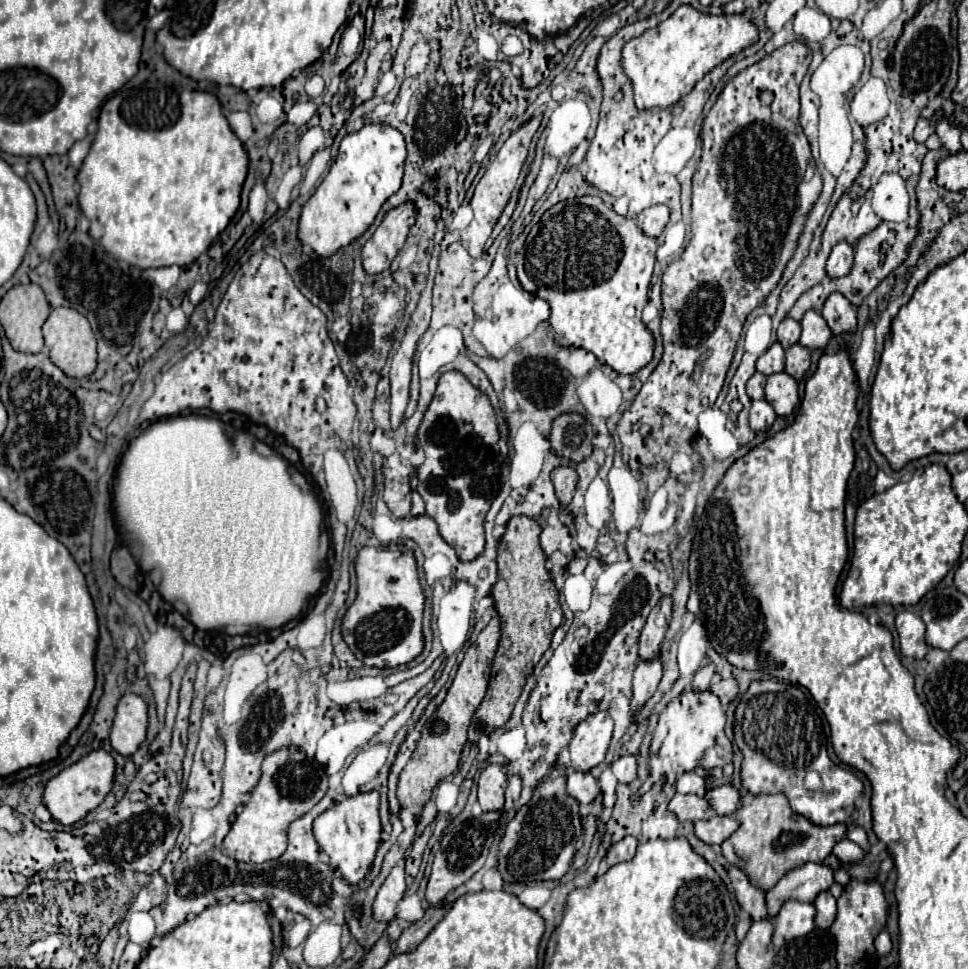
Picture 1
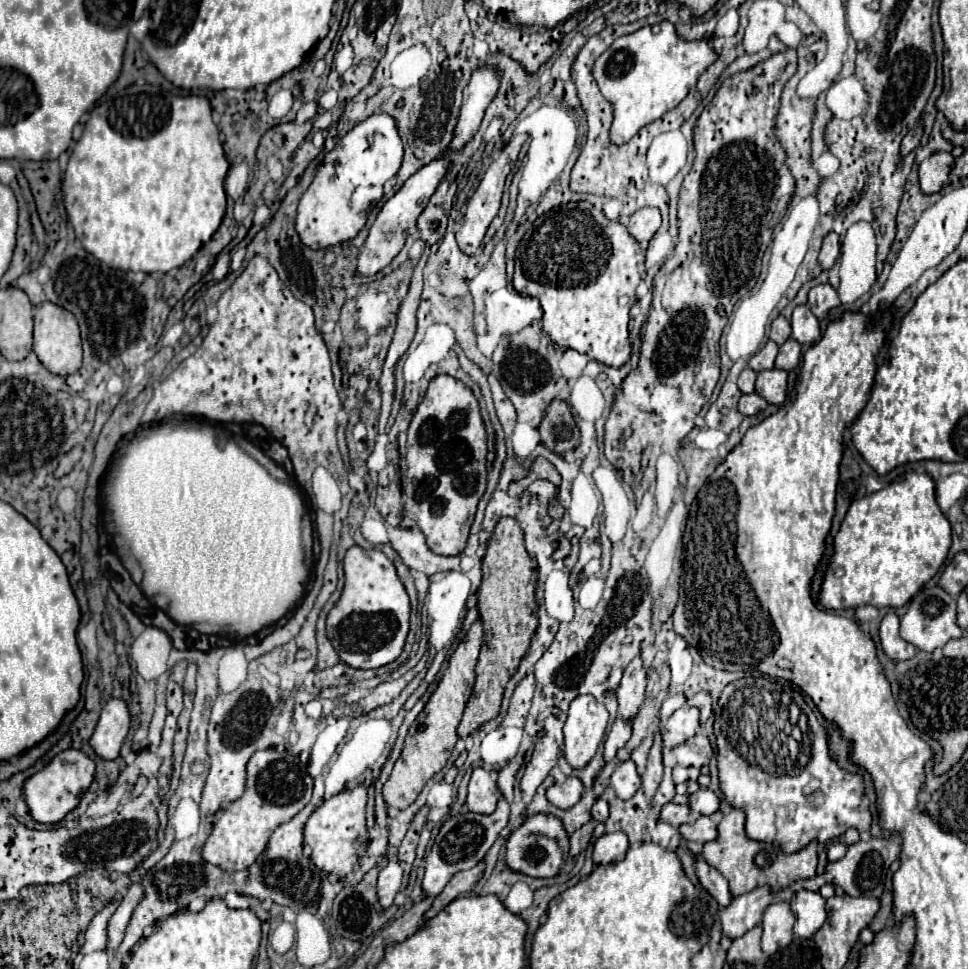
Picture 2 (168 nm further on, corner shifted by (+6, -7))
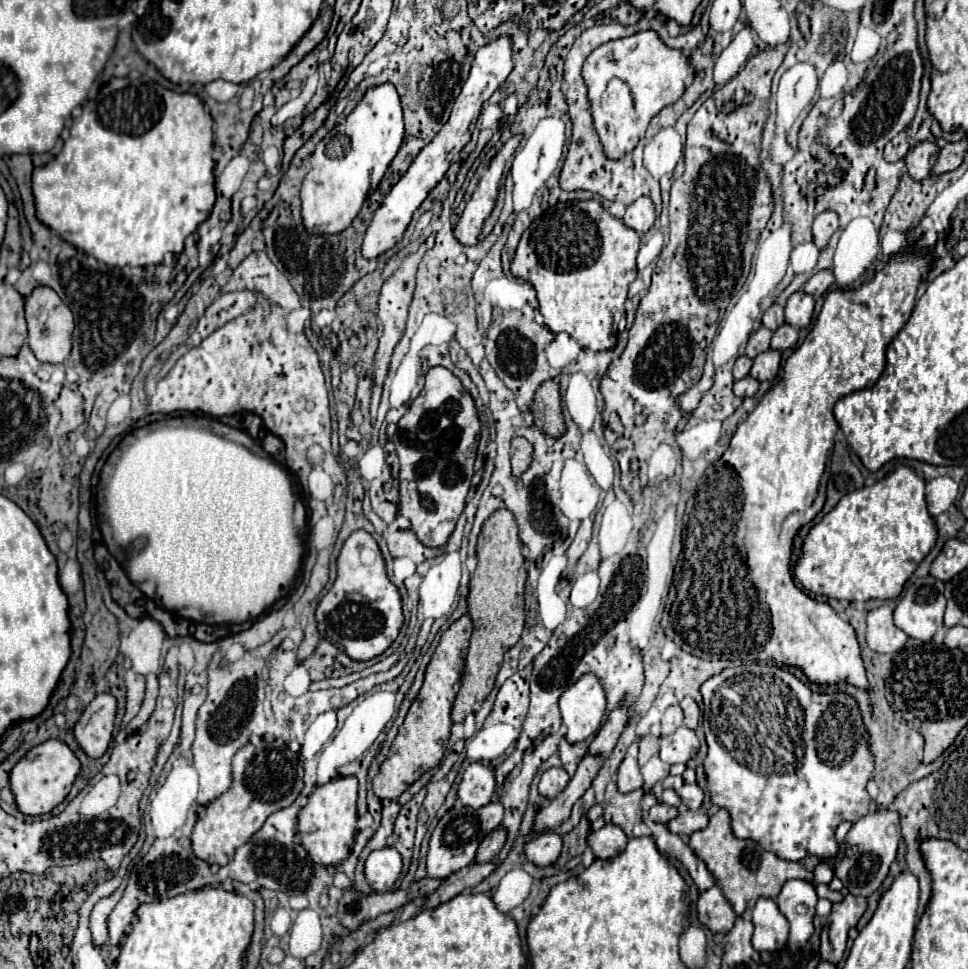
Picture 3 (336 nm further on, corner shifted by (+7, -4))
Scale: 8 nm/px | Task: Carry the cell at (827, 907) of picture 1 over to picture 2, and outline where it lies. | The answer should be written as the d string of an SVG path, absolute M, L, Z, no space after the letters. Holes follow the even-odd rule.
M798 891L796 897L790 901L790 907L796 915L794 935L808 939L812 937L826 919L826 901L820 893L814 891Z

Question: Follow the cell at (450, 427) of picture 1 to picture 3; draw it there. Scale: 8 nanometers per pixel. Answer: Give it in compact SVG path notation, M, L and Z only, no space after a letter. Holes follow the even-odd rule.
M443 366L429 368L421 394L409 404L409 410L397 424L397 434L393 436L401 464L399 512L409 518L411 530L417 534L421 544L429 548L447 544L455 530L455 522L465 508L465 496L473 478L479 430L481 424L473 398L459 378Z

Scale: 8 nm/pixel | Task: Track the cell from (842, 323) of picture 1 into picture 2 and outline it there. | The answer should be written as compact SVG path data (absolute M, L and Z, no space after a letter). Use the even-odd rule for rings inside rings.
M830 285L812 287L812 291L808 295L808 307L822 321L832 309L840 307L840 299L838 299L836 289L832 289Z

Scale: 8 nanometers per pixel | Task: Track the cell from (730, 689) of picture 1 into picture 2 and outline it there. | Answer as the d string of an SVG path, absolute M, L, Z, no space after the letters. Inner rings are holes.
M702 691L702 693L694 695L692 699L688 699L688 705L694 705L702 713L706 713L706 719L712 715L712 699L710 699L710 693L706 693L706 691Z

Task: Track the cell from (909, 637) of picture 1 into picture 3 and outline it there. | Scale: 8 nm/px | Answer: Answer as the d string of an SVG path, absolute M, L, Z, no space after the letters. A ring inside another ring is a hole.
M883 604L867 612L867 644L879 654L893 654L903 648L907 634L893 624L891 606Z

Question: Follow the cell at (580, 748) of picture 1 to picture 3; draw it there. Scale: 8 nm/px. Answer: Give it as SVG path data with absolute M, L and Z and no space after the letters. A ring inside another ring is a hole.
M583 674L559 698L563 724L567 726L565 738L569 742L585 740L595 734L605 716L605 690L595 674Z

